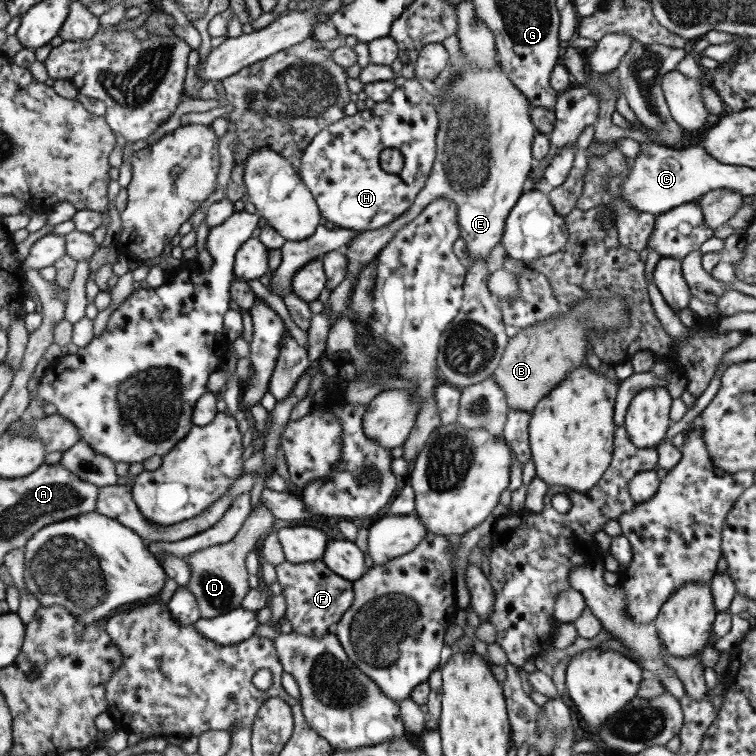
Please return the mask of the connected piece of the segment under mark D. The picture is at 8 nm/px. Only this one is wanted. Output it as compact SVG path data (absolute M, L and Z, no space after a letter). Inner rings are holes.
M257 502L257 507L251 510L248 518L229 542L207 546L185 556L185 563L189 565L189 582L185 587L193 594L201 618L215 618L240 607L243 596L250 589L247 585L245 556L253 549L259 536L271 527L274 519L272 513L264 508L264 504Z

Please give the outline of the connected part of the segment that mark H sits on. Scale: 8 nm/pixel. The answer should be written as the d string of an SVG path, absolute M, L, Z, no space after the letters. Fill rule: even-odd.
M397 75L393 85L395 88L391 94L385 100L375 103L372 108L357 111L352 116L344 115L337 122L319 130L299 156L298 176L301 182L315 199L321 217L336 227L360 233L387 226L413 204L415 196L426 184L435 160L435 135L438 127L433 96L415 78L407 79ZM385 148L393 148L401 153L403 167L397 174L387 174L379 167L379 154Z

